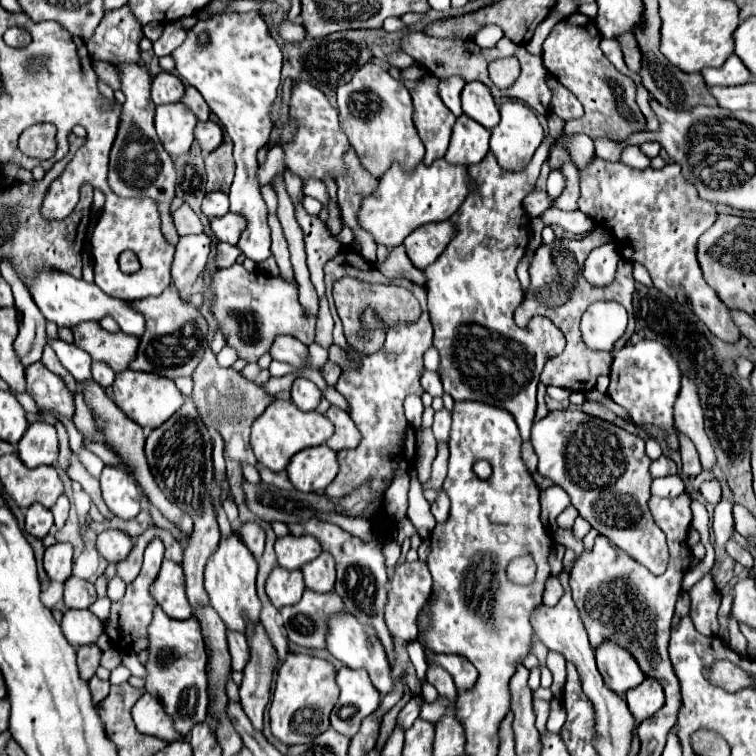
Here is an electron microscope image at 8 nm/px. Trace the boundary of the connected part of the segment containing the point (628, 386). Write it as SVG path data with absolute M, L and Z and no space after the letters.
M642 339L636 345L612 351L612 357L608 397L626 409L638 427L654 427L658 433L664 433L660 441L664 441L672 451L680 451L678 433L674 429L674 401L680 393L682 373L672 353L668 353L668 349L658 341Z

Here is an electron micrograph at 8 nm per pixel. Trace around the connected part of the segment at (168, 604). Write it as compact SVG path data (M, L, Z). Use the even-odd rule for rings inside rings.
M164 559L150 593L168 617L188 619L192 615L184 593L184 573L178 563Z

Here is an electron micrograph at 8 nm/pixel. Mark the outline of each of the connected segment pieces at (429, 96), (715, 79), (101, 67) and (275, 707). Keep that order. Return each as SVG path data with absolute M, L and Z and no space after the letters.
M390 69L390 73L410 89L414 101L414 125L426 147L424 165L430 165L434 159L444 157L456 117L442 105L440 95L436 93L440 83L436 77L424 75L418 81L408 81L400 77L400 69Z
M730 55L728 61L722 67L718 67L718 69L706 67L702 71L702 77L704 77L708 87L714 87L714 85L744 85L752 79L752 73L748 73L748 69L744 69L744 63L736 55Z
M94 61L94 71L98 75L98 79L102 79L106 85L110 85L112 89L120 87L118 75L114 73L114 69L110 67L110 63L102 63L102 61Z
M288 653L286 661L278 669L270 705L270 727L274 737L286 745L298 745L324 733L330 727L328 717L338 701L338 693L336 669L330 661L304 653Z

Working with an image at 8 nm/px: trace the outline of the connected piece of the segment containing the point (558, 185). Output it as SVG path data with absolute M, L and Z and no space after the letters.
M550 171L550 177L548 177L548 195L550 197L558 197L562 191L564 191L564 177L560 171Z

